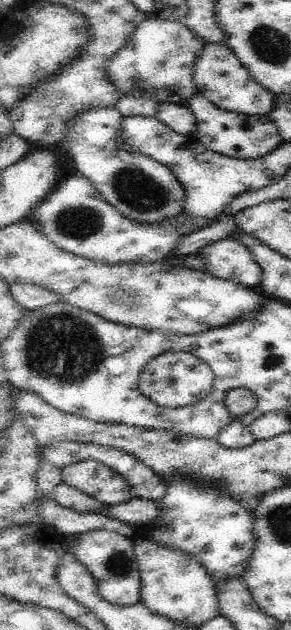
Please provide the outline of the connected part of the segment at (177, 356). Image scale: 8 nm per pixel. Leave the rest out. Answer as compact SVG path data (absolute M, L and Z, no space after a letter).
M169 351L152 360L141 373L141 390L156 404L164 408L184 408L212 394L217 382L214 370L198 356L185 351Z

